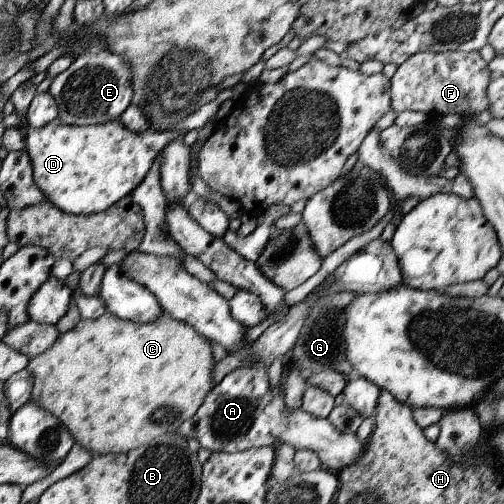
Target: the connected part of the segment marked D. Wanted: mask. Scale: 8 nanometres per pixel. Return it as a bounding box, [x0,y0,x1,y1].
[26,119,186,215]

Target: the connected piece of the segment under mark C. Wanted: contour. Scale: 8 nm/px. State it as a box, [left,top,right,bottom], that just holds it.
[26,312,215,455]

